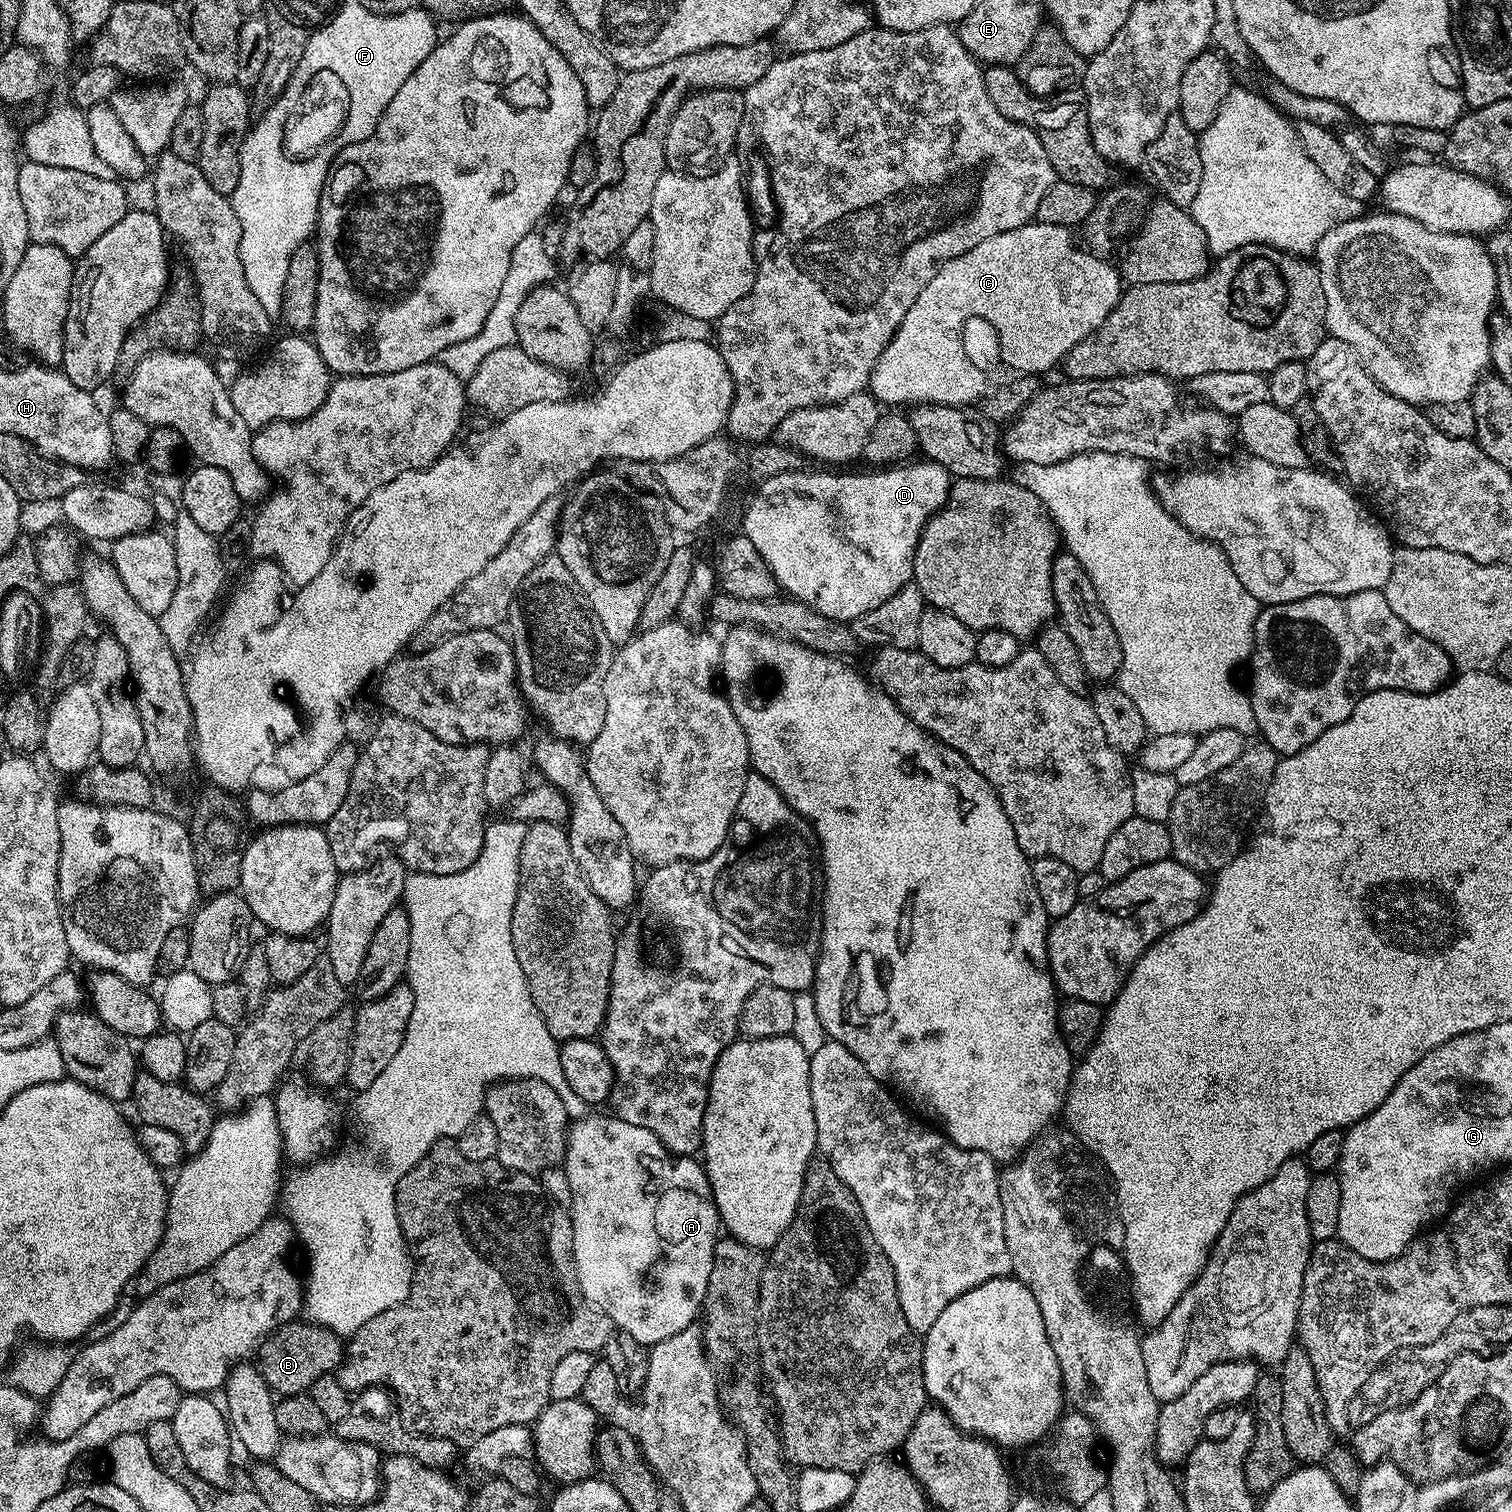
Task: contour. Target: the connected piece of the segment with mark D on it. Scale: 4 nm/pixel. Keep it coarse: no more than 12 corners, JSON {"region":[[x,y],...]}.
{"region":[[921,459],[759,481],[742,532],[851,622],[913,579],[953,477]]}

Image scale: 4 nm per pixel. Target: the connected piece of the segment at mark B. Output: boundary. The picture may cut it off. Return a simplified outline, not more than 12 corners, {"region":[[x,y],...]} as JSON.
{"region":[[311,1322],[283,1324],[258,1349],[277,1397],[299,1396],[344,1362],[346,1344]]}

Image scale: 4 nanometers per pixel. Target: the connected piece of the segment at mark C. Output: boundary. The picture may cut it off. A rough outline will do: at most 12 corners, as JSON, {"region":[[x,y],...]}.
{"region":[[1071,228],[946,262],[876,363],[884,406],[962,408],[1034,377],[1108,321]]}

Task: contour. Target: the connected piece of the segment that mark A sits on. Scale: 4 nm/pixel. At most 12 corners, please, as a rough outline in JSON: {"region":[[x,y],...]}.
{"region":[[568,1129],[580,1289],[651,1346],[697,1323],[721,1231],[699,1159]]}

